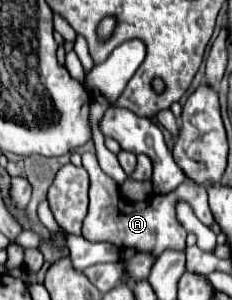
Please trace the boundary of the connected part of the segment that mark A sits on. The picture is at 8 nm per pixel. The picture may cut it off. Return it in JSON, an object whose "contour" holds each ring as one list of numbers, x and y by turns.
{"contour":[[84,153,82,165,90,173,90,205,88,205,88,215,83,221,81,234,83,237,88,237,90,241,110,241,118,247,134,247,136,251,150,251,154,255,160,255,164,249,184,249,186,229,176,217,178,201,186,201,194,209,194,213,200,215,200,221,204,225,214,223,212,211,208,207,206,189,200,185,184,183,170,193,156,193,146,201,128,203,126,199,122,199,118,183,102,171,96,153]]}

